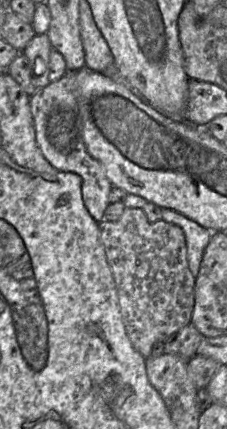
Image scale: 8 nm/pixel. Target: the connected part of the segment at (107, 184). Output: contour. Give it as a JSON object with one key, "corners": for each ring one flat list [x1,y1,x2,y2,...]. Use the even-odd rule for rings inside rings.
{"corners":[[66,71,58,81,50,82,46,87,37,89,30,96,30,109,36,133,36,142,49,164,61,172,73,172,82,178,81,193,83,203,92,218,97,222,104,220,103,216,107,206,112,184,106,176,103,166,89,155,82,138,82,124,77,101,76,71]]}

